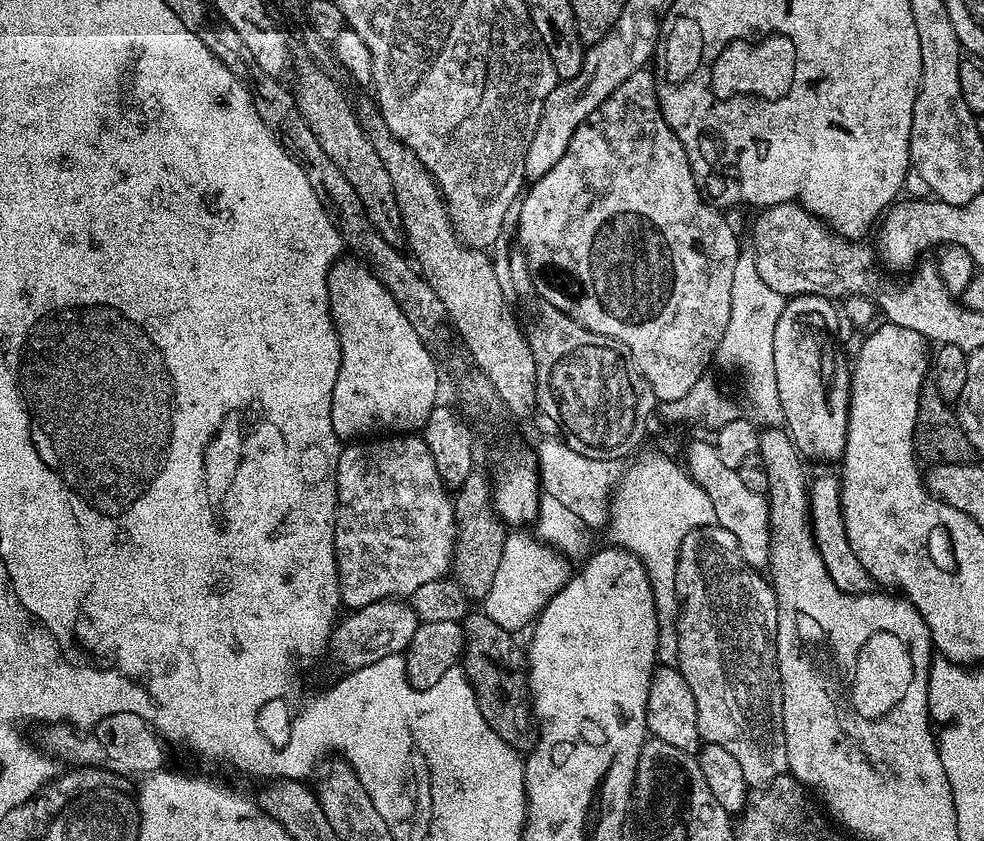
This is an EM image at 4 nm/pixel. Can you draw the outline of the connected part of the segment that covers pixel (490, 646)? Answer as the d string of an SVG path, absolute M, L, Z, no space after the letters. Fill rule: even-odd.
M487 618L463 621L464 655L462 667L468 675L468 687L476 696L476 706L482 718L490 722L490 730L507 745L519 752L528 752L538 739L534 729L531 692L528 686L527 651L518 644L509 629Z

